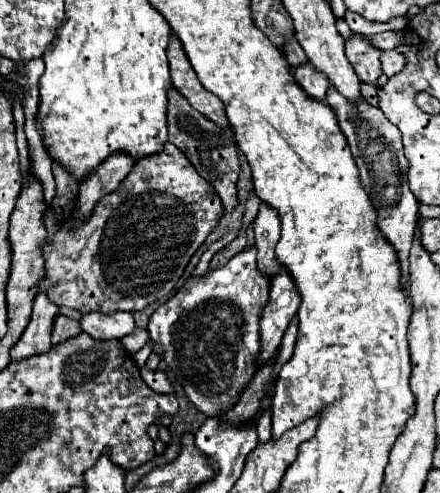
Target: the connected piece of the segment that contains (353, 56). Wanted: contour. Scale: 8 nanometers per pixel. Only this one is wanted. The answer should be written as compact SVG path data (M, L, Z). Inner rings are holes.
M352 34L346 40L346 56L362 82L376 84L378 76L382 74L380 54L382 52L362 34Z

